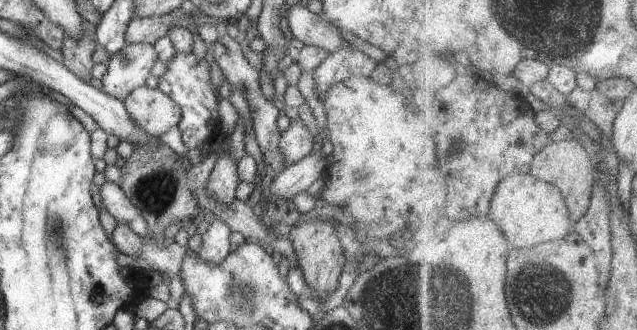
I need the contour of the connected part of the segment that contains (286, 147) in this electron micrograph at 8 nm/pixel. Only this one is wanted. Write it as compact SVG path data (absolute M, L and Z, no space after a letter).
M301 119L291 123L289 128L281 133L280 149L285 159L285 168L312 153L314 139Z

